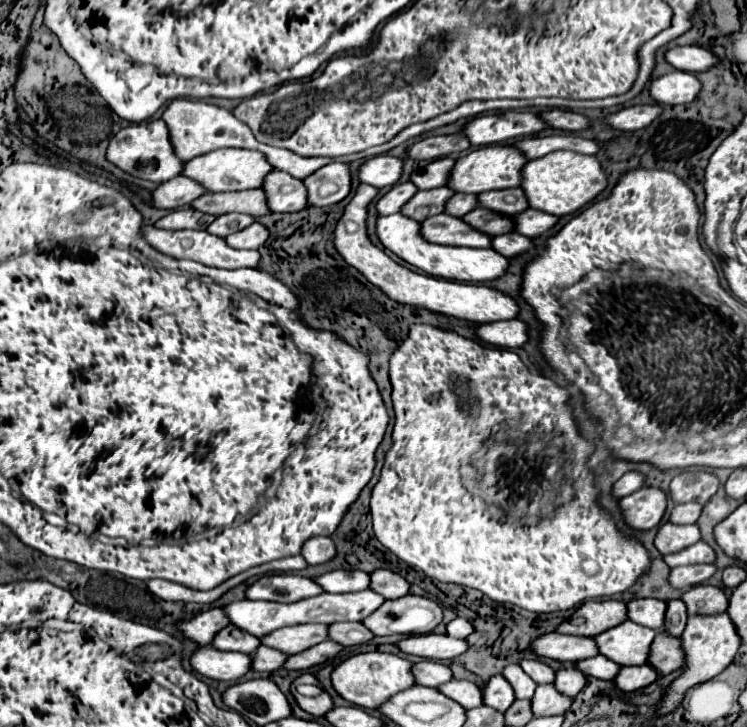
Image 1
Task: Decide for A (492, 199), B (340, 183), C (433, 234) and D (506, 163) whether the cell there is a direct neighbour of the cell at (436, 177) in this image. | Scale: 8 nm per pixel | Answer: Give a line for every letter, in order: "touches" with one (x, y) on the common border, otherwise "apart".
A: apart
B: apart
C: apart
D: touches (451, 172)

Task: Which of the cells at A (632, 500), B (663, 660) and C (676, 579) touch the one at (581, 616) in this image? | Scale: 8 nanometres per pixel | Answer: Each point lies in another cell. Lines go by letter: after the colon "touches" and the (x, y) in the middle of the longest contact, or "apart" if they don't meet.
A: apart
B: apart
C: apart

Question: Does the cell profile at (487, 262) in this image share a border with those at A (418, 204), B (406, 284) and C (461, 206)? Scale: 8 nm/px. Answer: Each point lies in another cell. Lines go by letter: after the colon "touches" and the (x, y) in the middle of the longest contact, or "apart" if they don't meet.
A: touches (411, 217)
B: touches (455, 280)
C: apart

